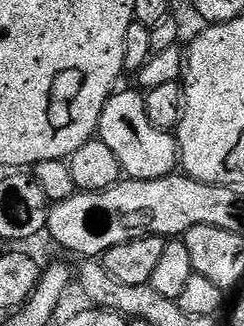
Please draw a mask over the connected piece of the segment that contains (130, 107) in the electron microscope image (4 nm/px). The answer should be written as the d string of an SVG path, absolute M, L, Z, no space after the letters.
M116 90L101 109L97 138L116 155L123 175L129 179L153 181L172 174L179 163L179 144L170 131L153 126L145 113L145 101L138 90Z

